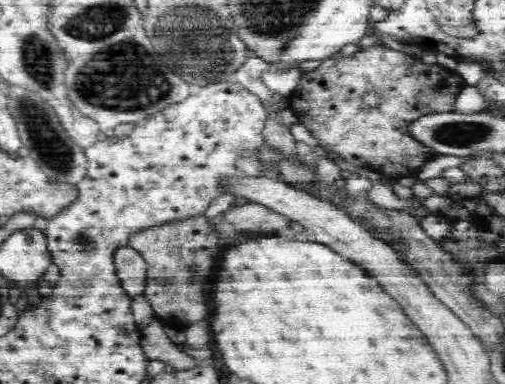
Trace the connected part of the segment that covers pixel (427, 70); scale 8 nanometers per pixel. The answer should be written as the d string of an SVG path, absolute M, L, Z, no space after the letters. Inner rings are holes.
M387 45L371 46L355 52L353 56L336 56L321 58L321 64L315 70L302 75L295 90L287 96L289 108L305 123L309 133L317 140L325 153L331 152L349 164L368 167L381 171L387 176L412 176L437 156L437 152L408 133L409 125L425 115L454 110L458 96L467 88L465 79L455 70L448 70L440 65L427 64L422 59L393 50ZM377 94L380 104L369 106L363 103L363 96Z

